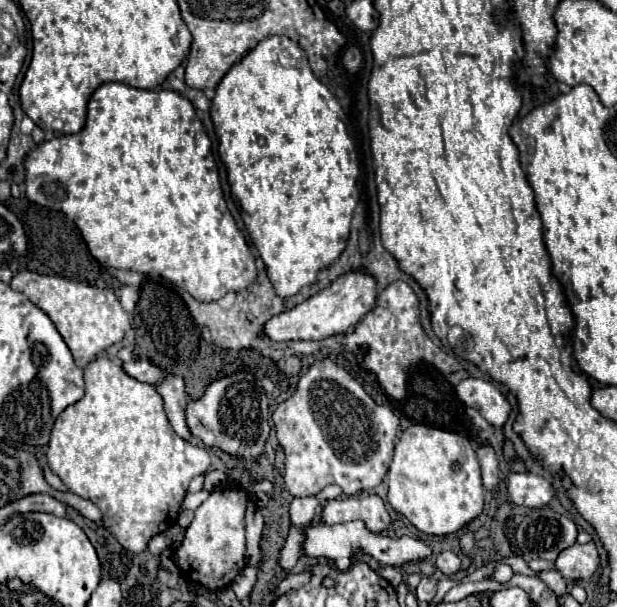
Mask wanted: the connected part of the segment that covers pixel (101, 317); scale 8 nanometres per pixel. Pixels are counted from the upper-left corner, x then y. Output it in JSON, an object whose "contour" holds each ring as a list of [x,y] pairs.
{"contour":[[[19,271],[11,283],[15,291],[21,291],[29,297],[31,303],[35,303],[39,309],[43,309],[51,321],[55,323],[57,331],[65,339],[67,347],[71,349],[77,367],[87,367],[99,353],[103,353],[107,347],[119,343],[125,333],[131,329],[131,321],[127,311],[121,307],[119,299],[109,289],[99,289],[85,283],[75,283],[65,277],[55,275],[39,275],[33,271]]]}

